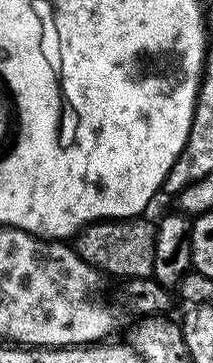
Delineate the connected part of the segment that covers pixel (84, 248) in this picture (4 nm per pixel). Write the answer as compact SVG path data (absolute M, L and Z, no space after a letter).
M145 217L100 219L98 223L88 223L82 231L77 232L75 250L77 256L106 276L125 275L126 280L150 278L155 265L156 236L156 226L152 222L149 224Z

